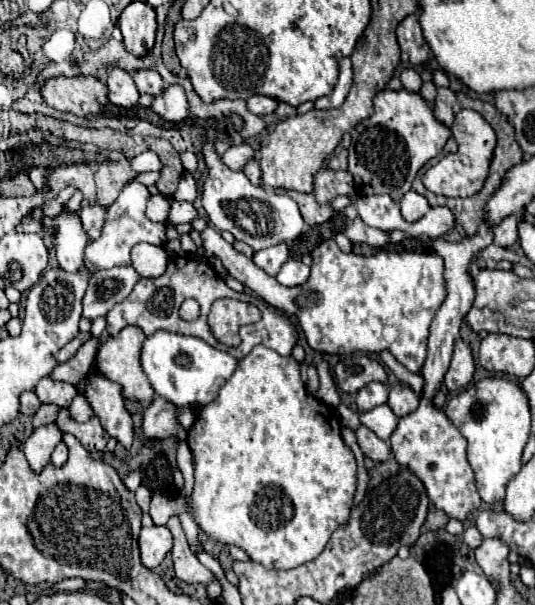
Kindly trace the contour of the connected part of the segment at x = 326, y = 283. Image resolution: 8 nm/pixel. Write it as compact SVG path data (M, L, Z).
M212 227L202 231L202 239L206 259L220 257L228 273L242 285L252 289L272 307L296 317L312 349L326 355L390 351L410 371L422 371L428 329L434 313L446 297L442 277L444 261L436 253L380 251L372 257L364 257L342 253L334 239L328 239L312 251L314 265L310 279L298 287L282 287L274 277L256 267L252 259L226 243Z

